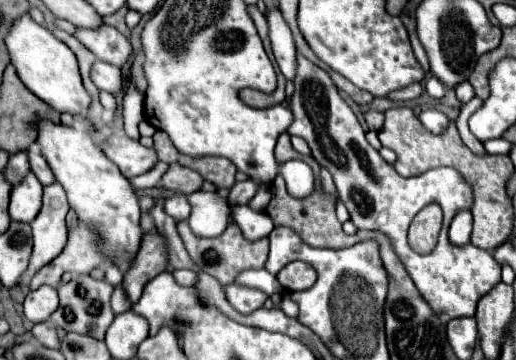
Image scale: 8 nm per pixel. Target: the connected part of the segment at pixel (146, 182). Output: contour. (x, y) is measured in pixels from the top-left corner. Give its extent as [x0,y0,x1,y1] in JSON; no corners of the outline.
[130,161,168,189]

